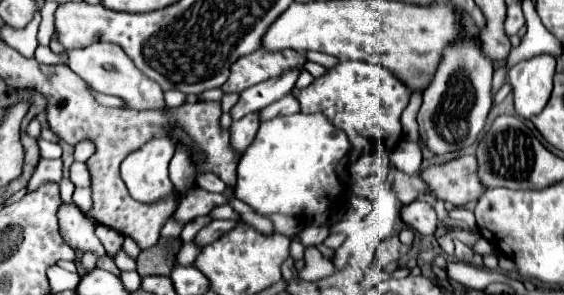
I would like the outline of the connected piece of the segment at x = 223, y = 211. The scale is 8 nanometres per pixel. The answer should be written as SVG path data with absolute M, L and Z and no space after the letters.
M219 205L209 213L211 219L239 219L239 215L229 205Z

